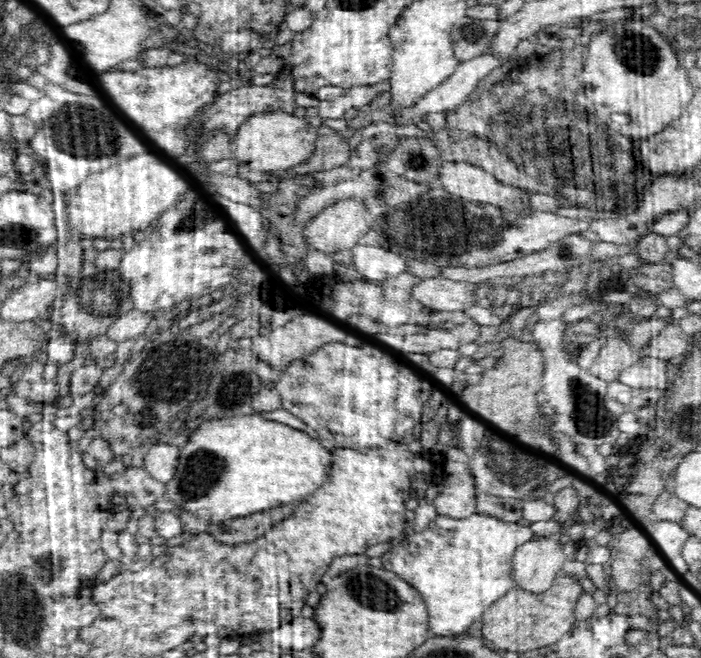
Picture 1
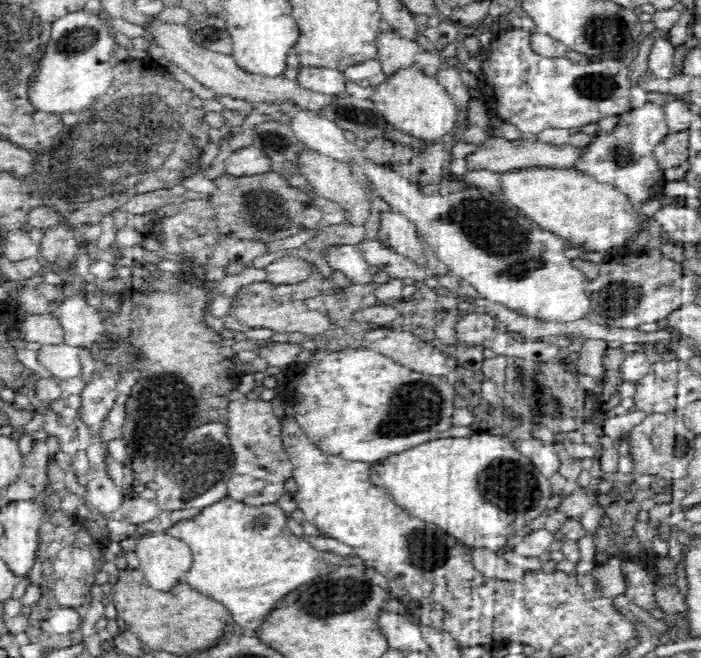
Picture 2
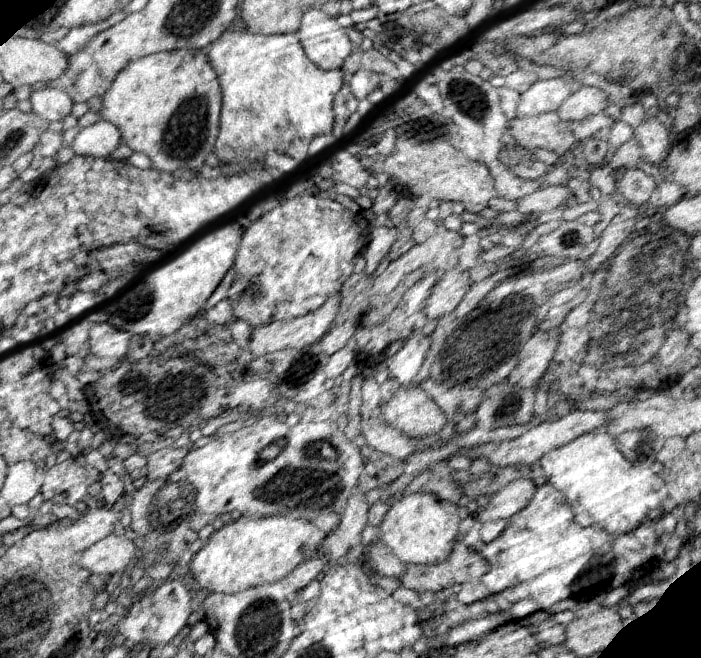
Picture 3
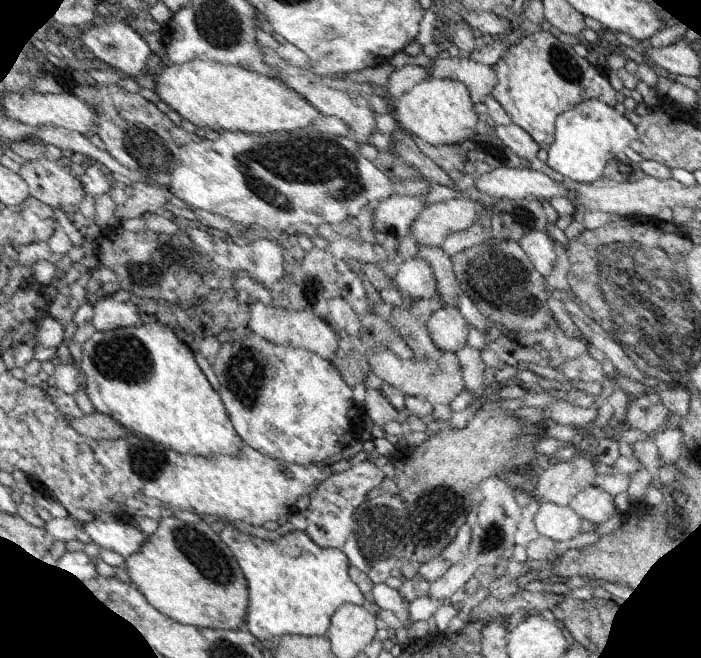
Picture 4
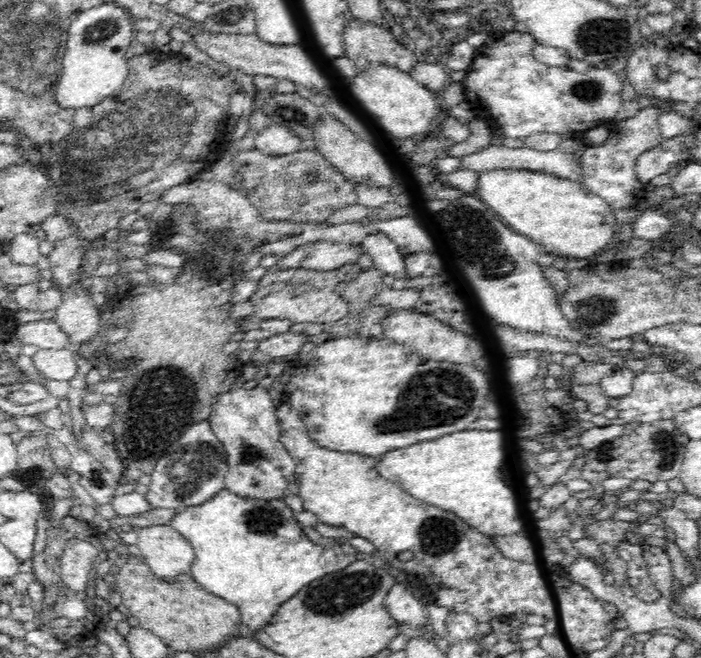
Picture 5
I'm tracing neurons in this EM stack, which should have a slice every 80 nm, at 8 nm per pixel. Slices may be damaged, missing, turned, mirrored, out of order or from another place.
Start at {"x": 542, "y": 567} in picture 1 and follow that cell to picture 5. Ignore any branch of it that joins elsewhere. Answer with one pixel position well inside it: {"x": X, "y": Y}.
{"x": 167, "y": 553}

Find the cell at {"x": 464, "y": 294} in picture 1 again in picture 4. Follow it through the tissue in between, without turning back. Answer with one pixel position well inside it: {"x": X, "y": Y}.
{"x": 446, "y": 326}

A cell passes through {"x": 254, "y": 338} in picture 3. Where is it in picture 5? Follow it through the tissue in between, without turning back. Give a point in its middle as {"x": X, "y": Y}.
{"x": 419, "y": 333}

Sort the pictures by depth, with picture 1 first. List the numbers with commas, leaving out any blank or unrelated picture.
1, 3, 4, 2, 5

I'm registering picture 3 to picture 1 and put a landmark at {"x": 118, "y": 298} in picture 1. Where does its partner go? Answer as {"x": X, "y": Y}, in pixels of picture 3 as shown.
{"x": 178, "y": 487}

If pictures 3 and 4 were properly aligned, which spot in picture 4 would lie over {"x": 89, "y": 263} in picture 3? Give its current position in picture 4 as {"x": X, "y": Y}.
{"x": 77, "y": 416}

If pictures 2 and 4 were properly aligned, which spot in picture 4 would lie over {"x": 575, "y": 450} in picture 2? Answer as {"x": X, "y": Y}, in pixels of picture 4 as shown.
{"x": 96, "y": 283}

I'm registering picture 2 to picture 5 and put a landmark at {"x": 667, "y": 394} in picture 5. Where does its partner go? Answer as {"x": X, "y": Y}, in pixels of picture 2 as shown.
{"x": 679, "y": 379}

